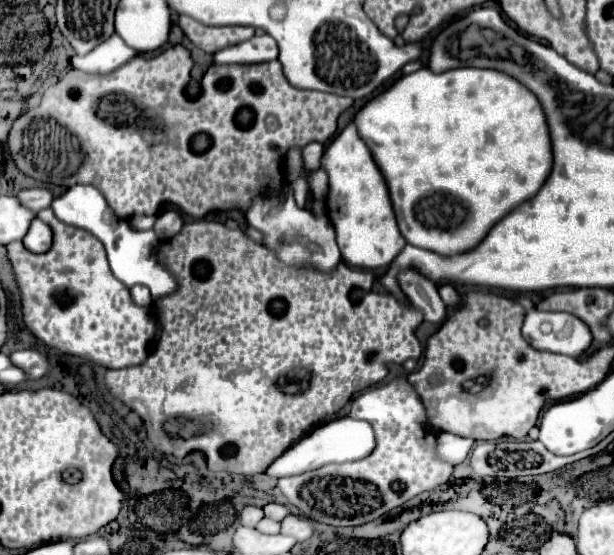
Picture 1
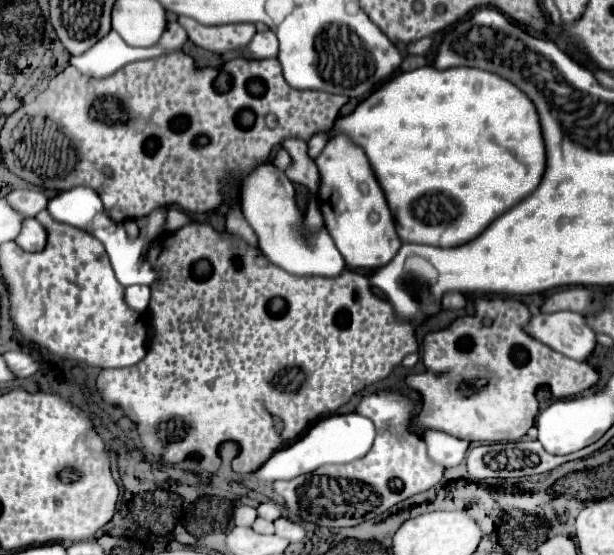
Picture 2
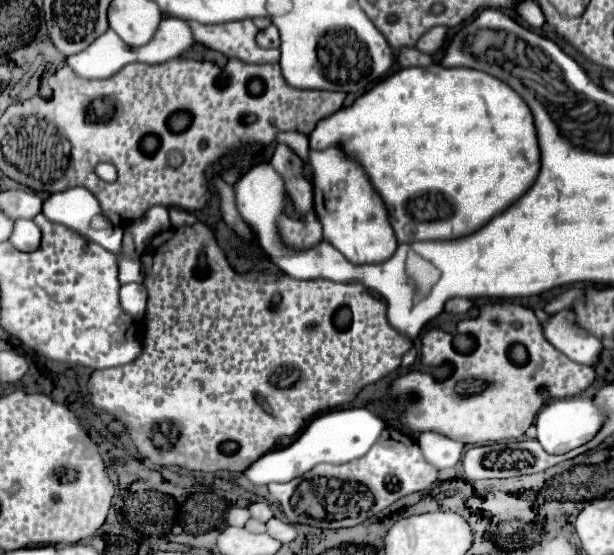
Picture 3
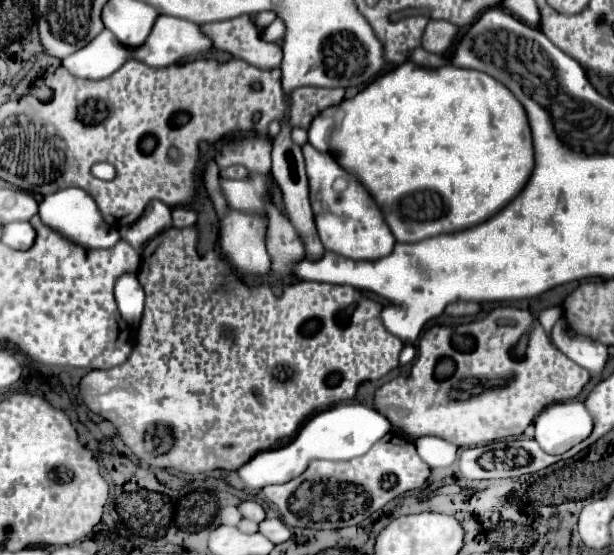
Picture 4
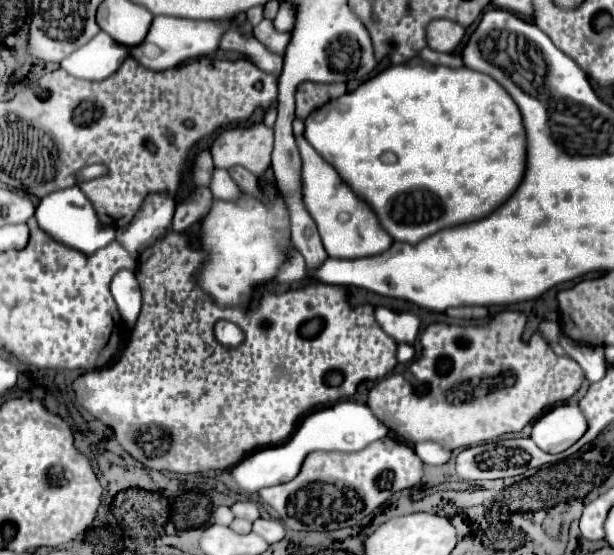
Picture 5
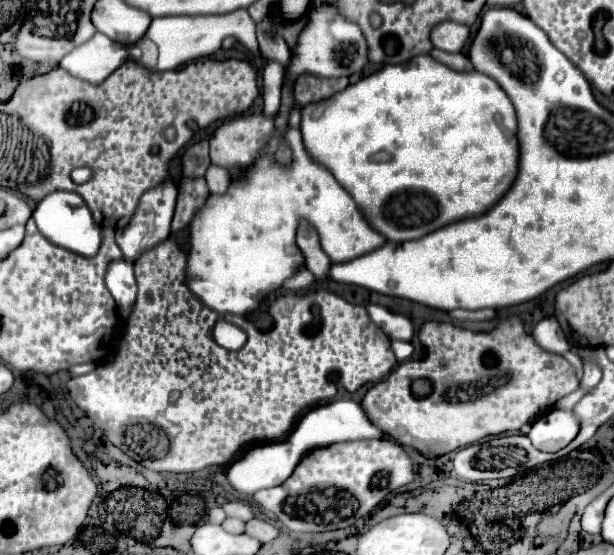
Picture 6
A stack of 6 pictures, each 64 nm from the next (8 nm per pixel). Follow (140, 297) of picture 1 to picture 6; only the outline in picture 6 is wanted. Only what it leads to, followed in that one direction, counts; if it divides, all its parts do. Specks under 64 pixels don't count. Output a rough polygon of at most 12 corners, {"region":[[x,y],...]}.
{"region":[[112,262],[106,286],[128,320],[136,300],[132,264]]}

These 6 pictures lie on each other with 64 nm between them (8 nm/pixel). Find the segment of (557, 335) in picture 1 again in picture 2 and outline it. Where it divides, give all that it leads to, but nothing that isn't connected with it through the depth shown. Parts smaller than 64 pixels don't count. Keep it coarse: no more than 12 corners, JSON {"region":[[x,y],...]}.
{"region":[[576,312],[536,314],[526,332],[580,362],[596,346]]}

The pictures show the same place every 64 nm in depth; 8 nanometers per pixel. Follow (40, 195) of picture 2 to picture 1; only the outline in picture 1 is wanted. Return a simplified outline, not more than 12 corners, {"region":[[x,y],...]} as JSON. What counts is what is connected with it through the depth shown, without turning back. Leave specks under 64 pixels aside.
{"region":[[48,188],[22,190],[24,206],[38,212],[54,200]]}

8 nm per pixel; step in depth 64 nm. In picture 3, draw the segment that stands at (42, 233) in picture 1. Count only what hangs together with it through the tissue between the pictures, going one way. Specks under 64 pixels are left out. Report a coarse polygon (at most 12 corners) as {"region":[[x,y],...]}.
{"region":[[16,220],[10,244],[22,252],[40,246],[34,220]]}

